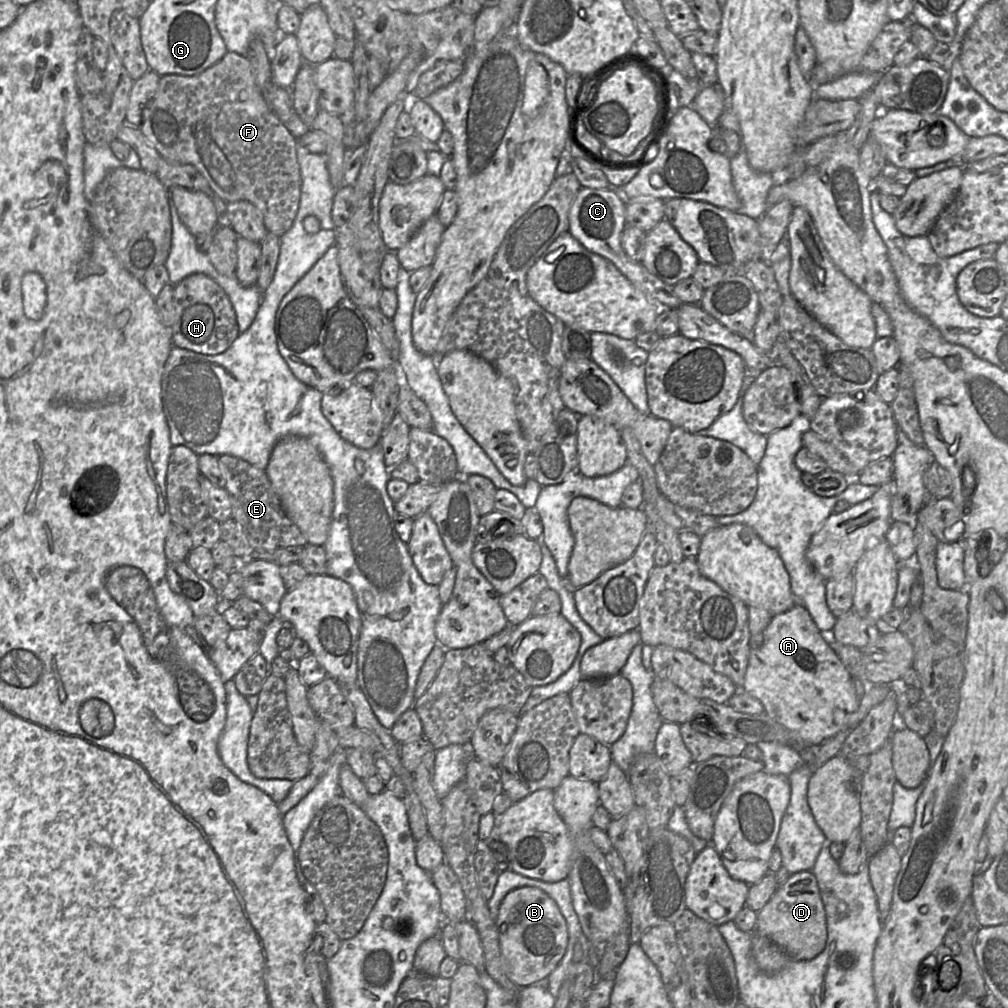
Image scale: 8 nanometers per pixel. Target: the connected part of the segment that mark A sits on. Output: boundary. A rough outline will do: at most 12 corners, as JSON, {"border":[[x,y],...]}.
{"border":[[801,604],[738,688],[811,746],[849,729],[854,679]]}

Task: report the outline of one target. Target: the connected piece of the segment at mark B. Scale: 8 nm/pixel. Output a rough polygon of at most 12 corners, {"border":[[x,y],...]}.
{"border":[[539,888],[510,891],[496,926],[505,973],[545,980],[566,920]]}

